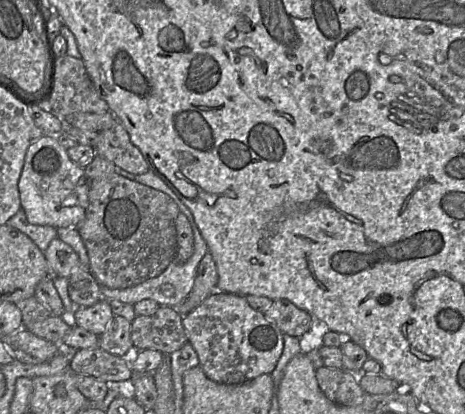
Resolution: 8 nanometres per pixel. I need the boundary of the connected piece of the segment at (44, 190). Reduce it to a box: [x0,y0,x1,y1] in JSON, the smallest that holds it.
[18,135,89,228]

